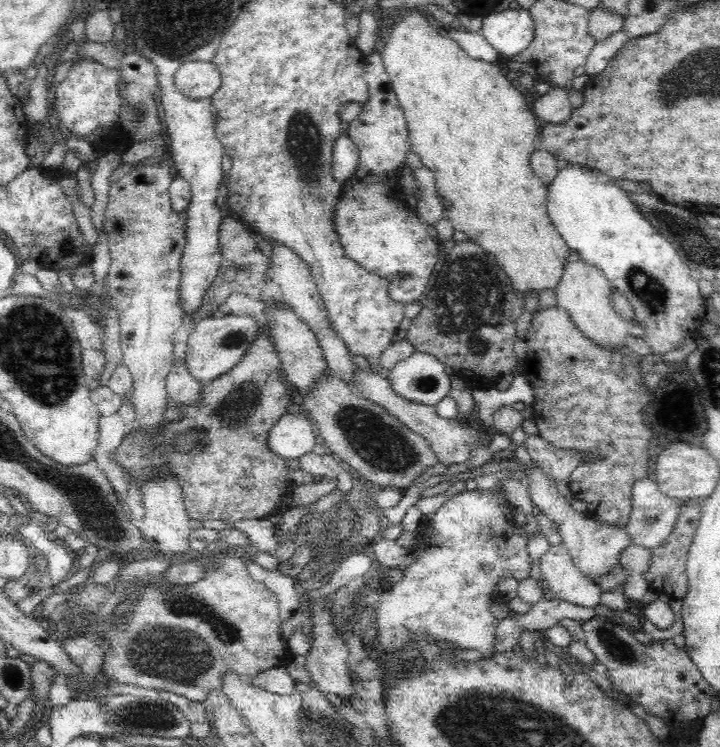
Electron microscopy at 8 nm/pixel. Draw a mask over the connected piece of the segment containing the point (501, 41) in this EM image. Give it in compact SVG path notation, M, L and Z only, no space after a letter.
M526 9L488 13L480 32L502 58L520 54L534 40L534 21Z

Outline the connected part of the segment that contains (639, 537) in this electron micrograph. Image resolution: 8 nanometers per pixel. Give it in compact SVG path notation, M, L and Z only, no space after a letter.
M648 478L637 480L631 490L631 513L625 529L631 542L645 549L653 549L663 545L674 528L681 501L660 492L657 482Z

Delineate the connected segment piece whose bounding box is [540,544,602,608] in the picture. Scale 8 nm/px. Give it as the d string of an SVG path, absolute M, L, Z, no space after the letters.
M550 545L540 558L540 569L556 599L584 608L600 604L602 589L580 573L564 545Z

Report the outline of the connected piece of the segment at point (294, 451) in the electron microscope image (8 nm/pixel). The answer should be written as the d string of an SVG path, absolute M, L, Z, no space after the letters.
M305 412L295 415L286 413L268 434L268 447L272 453L289 460L309 453L319 437L312 430L311 420Z

